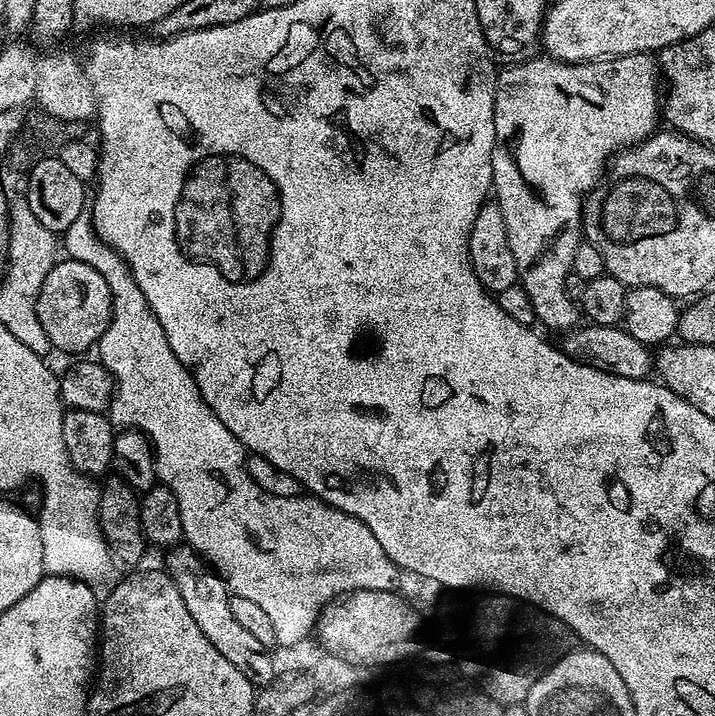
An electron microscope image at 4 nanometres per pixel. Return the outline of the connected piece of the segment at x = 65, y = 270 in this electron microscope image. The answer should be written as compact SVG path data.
M60 258L50 274L46 274L46 282L42 282L36 309L38 322L42 322L42 330L46 330L46 338L50 338L57 353L84 354L87 348L95 349L99 345L106 326L110 326L112 321L110 286L94 266L86 266L86 262L71 258Z

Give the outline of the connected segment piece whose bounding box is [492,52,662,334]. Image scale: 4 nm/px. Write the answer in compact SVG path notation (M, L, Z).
M631 52L625 56L606 56L599 60L581 60L579 63L572 63L569 60L543 59L521 59L516 62L521 62L521 64L516 64L505 72L503 69L497 75L496 101L494 102L496 145L492 155L492 187L495 203L500 205L502 218L506 218L506 234L510 238L510 250L514 250L518 284L529 296L537 321L540 324L544 323L548 328L553 328L557 334L563 334L568 329L577 327L582 320L577 301L572 300L570 294L566 294L566 274L573 272L574 250L578 250L578 246L582 243L582 209L586 203L586 197L600 183L612 157L617 152L623 152L625 148L631 148L634 144L641 144L657 131L659 124L656 123L661 123L662 120L662 84L658 79L657 61L646 52Z

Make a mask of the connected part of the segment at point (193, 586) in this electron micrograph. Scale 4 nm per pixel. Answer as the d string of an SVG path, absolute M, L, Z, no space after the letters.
M189 546L169 548L166 556L169 578L174 582L174 586L178 586L182 602L186 602L186 610L190 610L190 618L198 622L198 630L202 630L202 634L210 638L214 650L218 650L218 654L222 654L233 666L238 666L238 670L242 670L242 674L246 674L246 678L254 686L269 684L278 671L278 665L272 661L273 653L234 619L234 610L230 610L232 596L216 569Z

